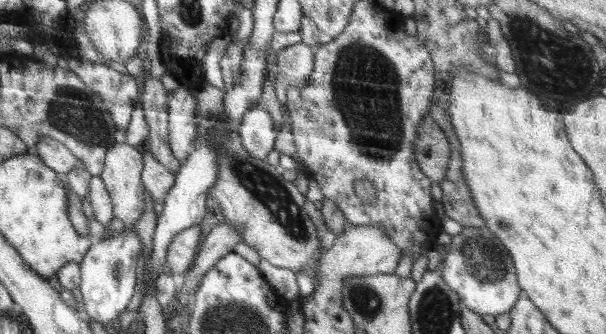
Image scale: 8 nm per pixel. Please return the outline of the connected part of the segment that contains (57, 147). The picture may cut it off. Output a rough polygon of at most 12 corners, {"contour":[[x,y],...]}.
{"contour":[[42,136],[38,148],[48,165],[63,176],[86,168],[64,143]]}

